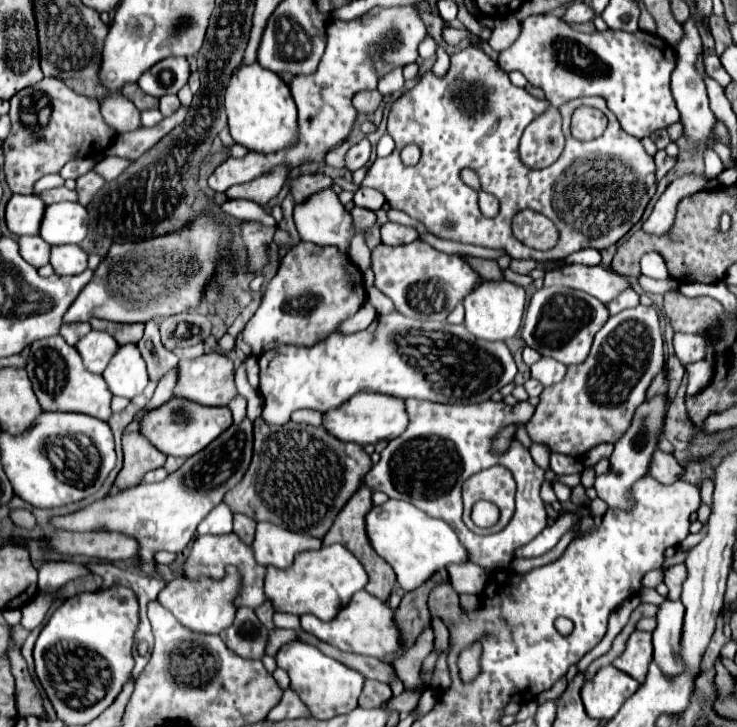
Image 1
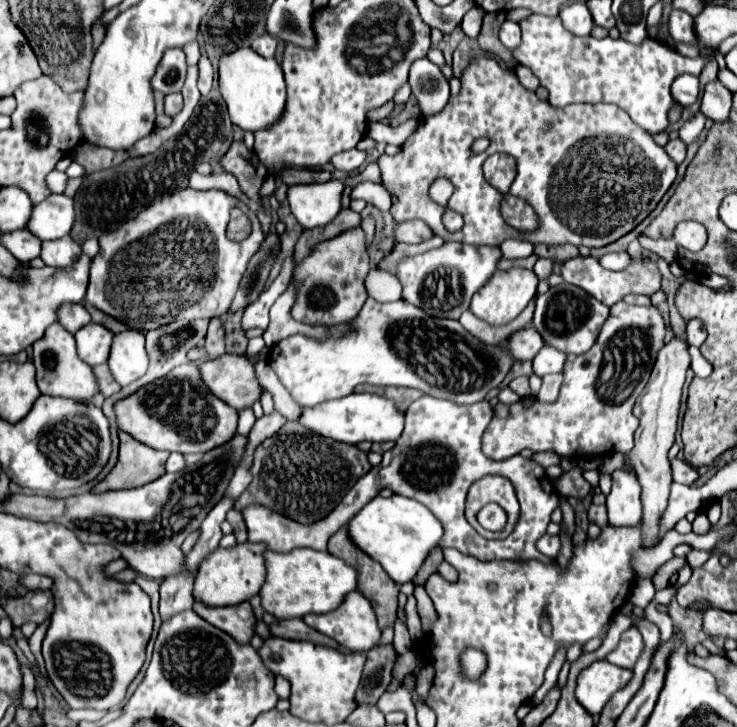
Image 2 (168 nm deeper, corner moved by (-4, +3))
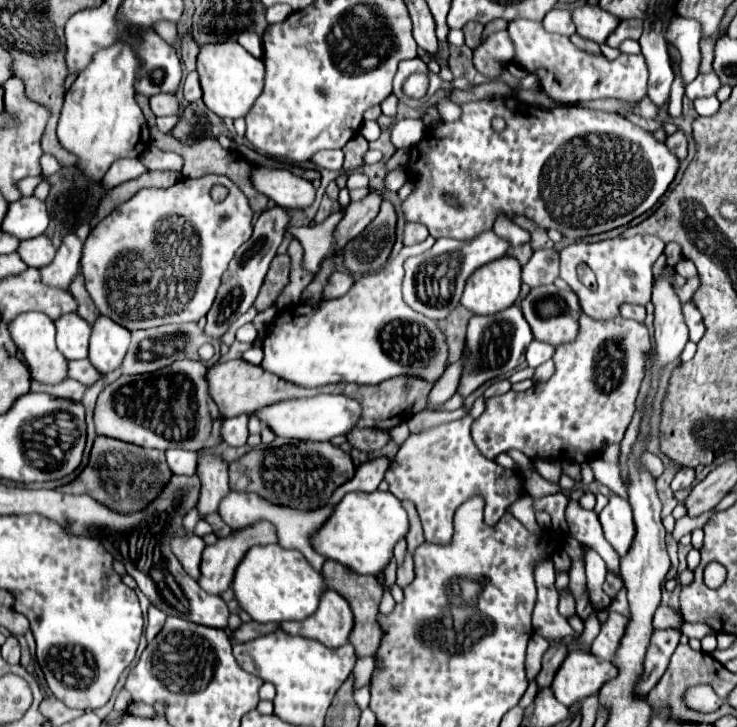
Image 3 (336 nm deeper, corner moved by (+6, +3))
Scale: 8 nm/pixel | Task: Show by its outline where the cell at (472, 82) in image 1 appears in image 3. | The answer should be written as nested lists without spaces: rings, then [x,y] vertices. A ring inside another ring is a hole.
[[[494,98],[494,100],[480,100],[480,102],[470,102],[470,104],[464,104],[462,106],[462,118],[458,122],[440,122],[438,126],[430,128],[430,140],[428,136],[422,138],[420,144],[416,144],[414,148],[410,148],[410,162],[408,162],[408,168],[416,174],[416,190],[404,200],[404,212],[406,212],[406,218],[408,222],[420,222],[424,224],[428,230],[430,230],[430,236],[434,238],[442,238],[442,236],[448,236],[448,238],[458,238],[458,240],[464,240],[464,238],[472,238],[472,236],[478,236],[486,230],[492,228],[494,220],[496,220],[496,214],[498,212],[504,212],[508,218],[512,214],[524,214],[528,218],[532,218],[538,226],[550,230],[558,230],[562,236],[568,236],[568,238],[584,238],[584,236],[592,236],[592,234],[602,234],[602,232],[608,232],[612,228],[618,228],[618,226],[624,226],[628,222],[632,222],[634,218],[638,218],[640,214],[648,212],[660,198],[662,194],[668,190],[668,186],[672,184],[676,172],[678,172],[678,166],[680,166],[680,160],[666,148],[664,142],[658,142],[650,132],[634,126],[632,122],[628,122],[624,116],[620,114],[610,114],[610,112],[600,112],[600,110],[588,110],[588,108],[578,108],[578,106],[558,106],[558,108],[552,108],[552,110],[546,110],[546,108],[536,108],[536,106],[526,106],[518,100],[510,100],[510,98]],[[494,116],[500,116],[506,120],[506,128],[502,132],[494,132],[490,128],[490,122]],[[452,194],[460,200],[462,208],[452,208],[446,204],[446,196]]]

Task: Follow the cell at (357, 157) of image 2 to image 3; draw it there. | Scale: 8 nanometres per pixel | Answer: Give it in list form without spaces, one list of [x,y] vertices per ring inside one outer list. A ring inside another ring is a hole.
[[[320,150],[312,156],[312,162],[318,168],[328,168],[328,170],[342,170],[342,160],[344,160],[342,150]]]

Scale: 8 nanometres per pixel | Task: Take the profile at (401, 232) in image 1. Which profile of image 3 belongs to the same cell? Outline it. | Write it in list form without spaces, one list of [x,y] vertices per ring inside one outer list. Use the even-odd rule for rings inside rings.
[[[414,222],[406,224],[406,230],[404,230],[404,244],[406,246],[424,242],[426,238],[428,238],[428,228],[424,224],[414,224]]]

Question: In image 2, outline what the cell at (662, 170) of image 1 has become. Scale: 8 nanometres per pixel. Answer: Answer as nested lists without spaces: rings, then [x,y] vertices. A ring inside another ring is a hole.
[[[670,140],[666,146],[664,146],[666,154],[674,160],[674,164],[682,164],[684,158],[686,158],[686,146],[682,144],[682,140]]]

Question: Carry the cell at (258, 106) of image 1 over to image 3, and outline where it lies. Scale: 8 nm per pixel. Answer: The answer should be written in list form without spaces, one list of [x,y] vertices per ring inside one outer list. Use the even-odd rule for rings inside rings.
[[[236,40],[200,46],[198,58],[196,58],[196,72],[198,72],[204,104],[220,118],[236,120],[246,116],[256,96],[260,96],[262,92],[264,64],[258,58],[254,58],[246,48],[242,48]]]

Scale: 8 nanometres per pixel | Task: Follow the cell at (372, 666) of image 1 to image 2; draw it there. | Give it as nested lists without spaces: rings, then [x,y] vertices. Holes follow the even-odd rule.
[[[292,618],[292,620],[278,620],[276,624],[270,626],[270,632],[272,636],[280,636],[280,638],[288,638],[288,640],[310,640],[310,642],[316,642],[316,644],[324,644],[324,646],[330,646],[330,648],[340,648],[336,644],[336,640],[312,630],[310,626],[304,624],[302,618]]]

